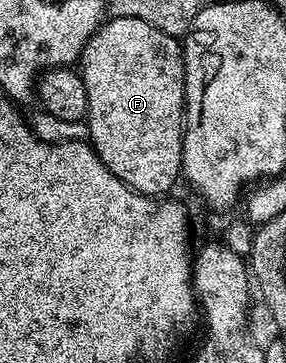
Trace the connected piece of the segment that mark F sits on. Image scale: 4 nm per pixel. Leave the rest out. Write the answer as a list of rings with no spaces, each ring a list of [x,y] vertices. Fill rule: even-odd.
[[[139,17],[106,18],[83,49],[79,60],[79,74],[83,81],[83,89],[87,89],[88,142],[101,159],[103,166],[111,173],[115,173],[119,181],[123,181],[140,195],[168,196],[168,191],[176,185],[177,179],[179,183],[181,158],[183,157],[183,133],[185,132],[185,53],[178,36],[163,33],[163,29],[155,29],[155,25],[147,25],[147,21],[139,21]]]

